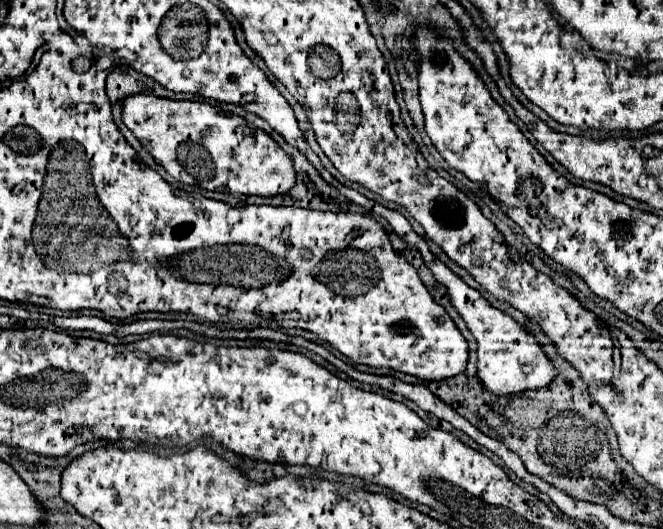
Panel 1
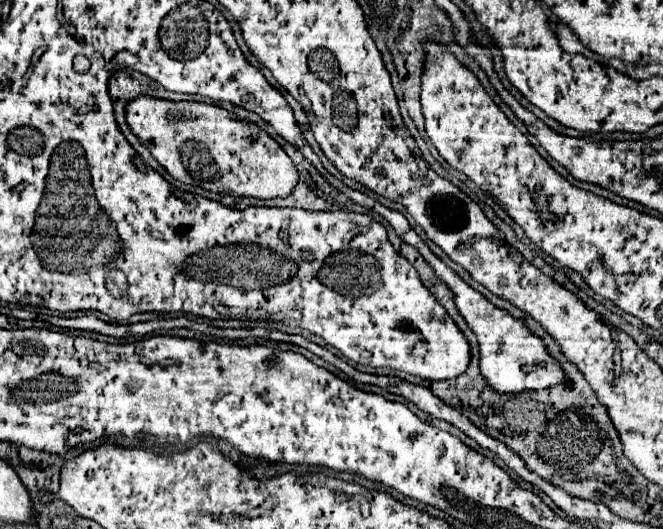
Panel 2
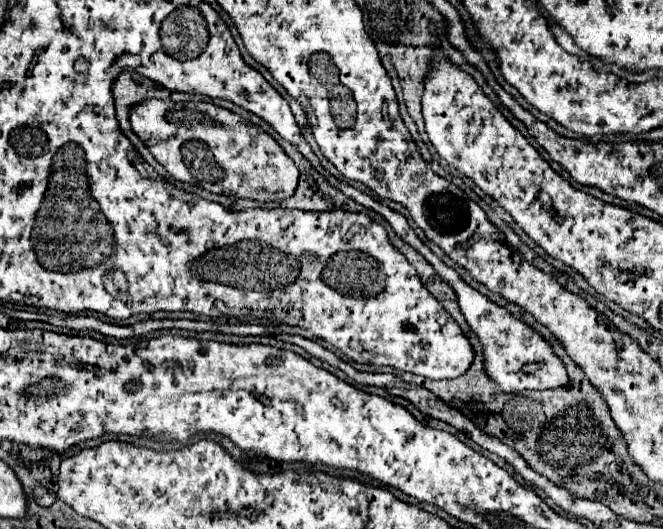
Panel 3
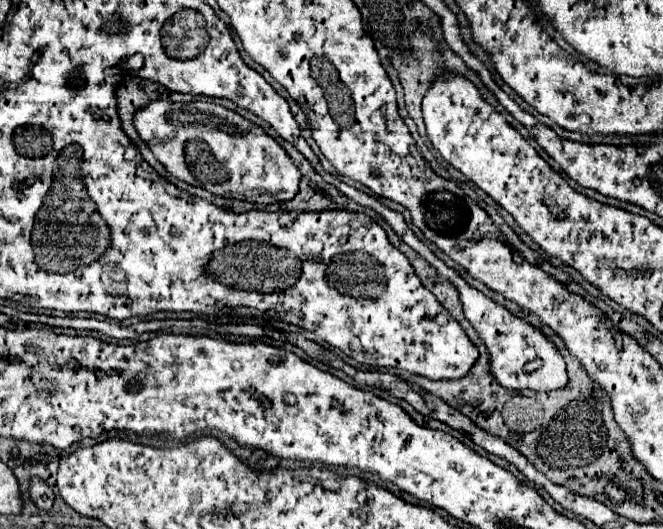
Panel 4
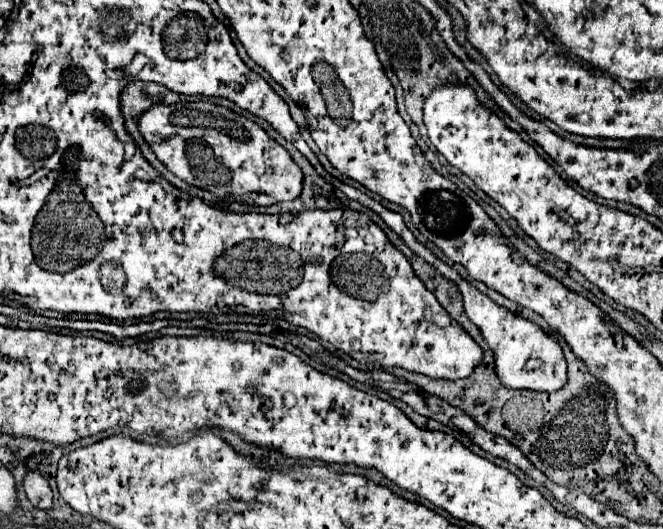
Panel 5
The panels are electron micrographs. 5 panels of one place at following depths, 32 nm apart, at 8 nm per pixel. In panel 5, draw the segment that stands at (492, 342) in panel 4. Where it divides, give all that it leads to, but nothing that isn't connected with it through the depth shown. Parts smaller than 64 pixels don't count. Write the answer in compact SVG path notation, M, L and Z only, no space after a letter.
M436 262L436 270L458 286L458 290L464 298L464 312L480 328L482 338L490 346L490 350L494 354L496 376L500 378L500 382L506 388L514 388L514 390L528 388L528 390L552 392L552 390L560 390L566 384L566 360L554 338L550 338L542 328L538 328L530 320L514 316L504 306L498 306L496 302L492 302L488 296L484 296L480 290L476 290L448 264Z

